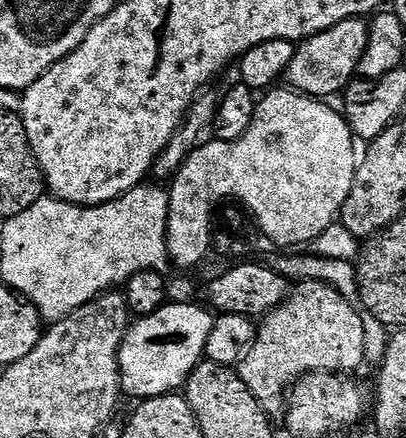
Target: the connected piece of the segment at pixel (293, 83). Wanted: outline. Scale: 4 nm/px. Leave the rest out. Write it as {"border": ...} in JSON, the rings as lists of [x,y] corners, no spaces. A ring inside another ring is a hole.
{"border":[[[361,17],[344,19],[323,29],[323,33],[315,33],[310,39],[300,40],[291,57],[289,70],[283,76],[284,82],[292,90],[301,95],[310,95],[313,99],[325,101],[330,98],[328,95],[340,96],[357,75],[368,40],[369,23]]]}

